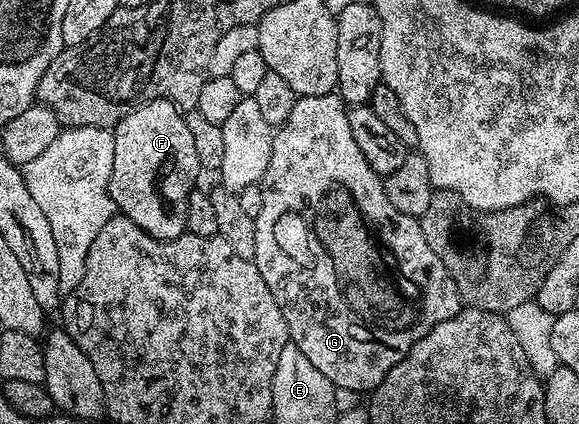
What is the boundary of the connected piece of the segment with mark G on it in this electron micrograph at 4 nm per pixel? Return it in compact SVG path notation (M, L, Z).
M331 93L298 96L296 105L292 105L288 121L284 121L275 130L272 157L268 161L268 169L262 175L261 187L263 201L259 215L254 217L256 249L252 261L256 269L260 269L260 277L264 277L264 285L268 285L272 297L276 297L280 313L284 313L289 342L295 343L300 353L304 353L304 357L308 357L308 361L312 361L312 365L316 365L316 369L320 369L320 373L324 373L324 377L328 377L328 381L332 381L335 387L359 393L374 392L380 381L384 381L392 365L400 362L412 349L412 345L420 341L420 337L428 334L440 321L448 321L448 317L456 317L456 313L462 310L464 304L456 289L456 281L452 281L448 269L444 269L444 261L440 261L440 257L432 253L428 241L424 241L421 222L415 216L400 214L396 205L388 201L383 176L375 173L372 165L364 161L364 153L360 153L356 137L352 137L352 125L348 125L348 105L341 95Z

